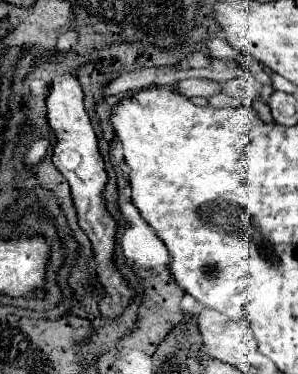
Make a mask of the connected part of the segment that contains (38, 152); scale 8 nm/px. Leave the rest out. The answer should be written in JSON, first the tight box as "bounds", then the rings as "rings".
{"bounds":[25,137,49,165],"rings":[[[45,137],[37,139],[37,141],[27,149],[27,153],[25,153],[25,161],[27,161],[27,163],[33,163],[33,165],[39,165],[39,163],[43,161],[43,157],[45,157],[47,147],[49,147],[49,141],[47,141]]]}

